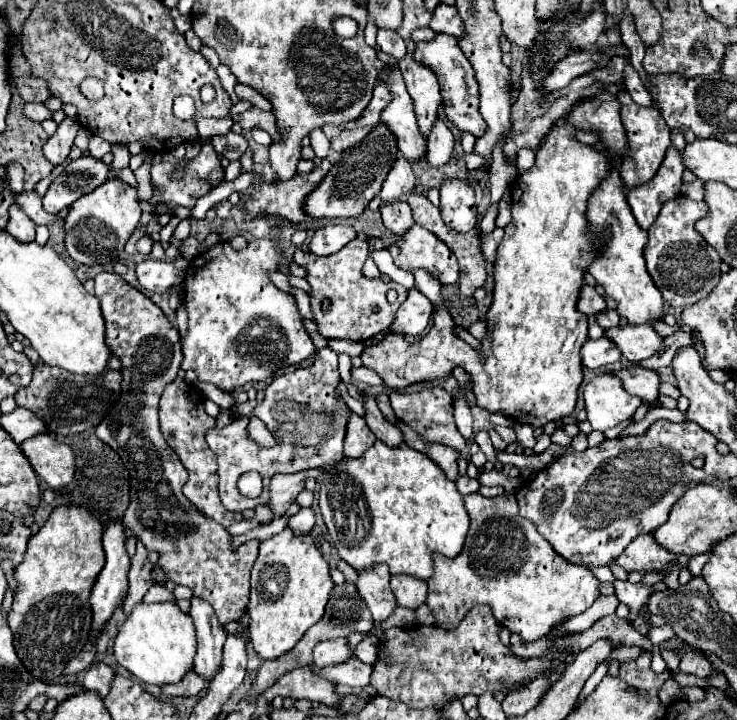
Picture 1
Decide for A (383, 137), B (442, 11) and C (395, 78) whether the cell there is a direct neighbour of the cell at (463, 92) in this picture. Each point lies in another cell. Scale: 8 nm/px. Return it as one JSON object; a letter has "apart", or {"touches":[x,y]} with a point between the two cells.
{"A":"apart","B":{"touches":[447,34]},"C":"apart"}

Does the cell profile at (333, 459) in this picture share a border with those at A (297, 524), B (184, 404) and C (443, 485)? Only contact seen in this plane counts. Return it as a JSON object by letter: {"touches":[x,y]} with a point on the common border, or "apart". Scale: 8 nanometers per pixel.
{"A":"apart","B":{"touches":[217,474]},"C":{"touches":[334,466]}}

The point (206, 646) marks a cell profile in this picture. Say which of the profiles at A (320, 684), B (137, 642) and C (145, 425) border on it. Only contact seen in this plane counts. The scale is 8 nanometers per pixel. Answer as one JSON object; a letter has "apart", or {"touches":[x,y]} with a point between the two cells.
{"A":"apart","B":{"touches":[196,638]},"C":{"touches":[212,608]}}

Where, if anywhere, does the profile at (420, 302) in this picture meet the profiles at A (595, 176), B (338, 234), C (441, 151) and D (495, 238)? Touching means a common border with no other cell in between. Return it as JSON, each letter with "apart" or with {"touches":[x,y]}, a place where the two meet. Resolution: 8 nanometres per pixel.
{"A":{"touches":[428,298]},"B":"apart","C":"apart","D":"apart"}

